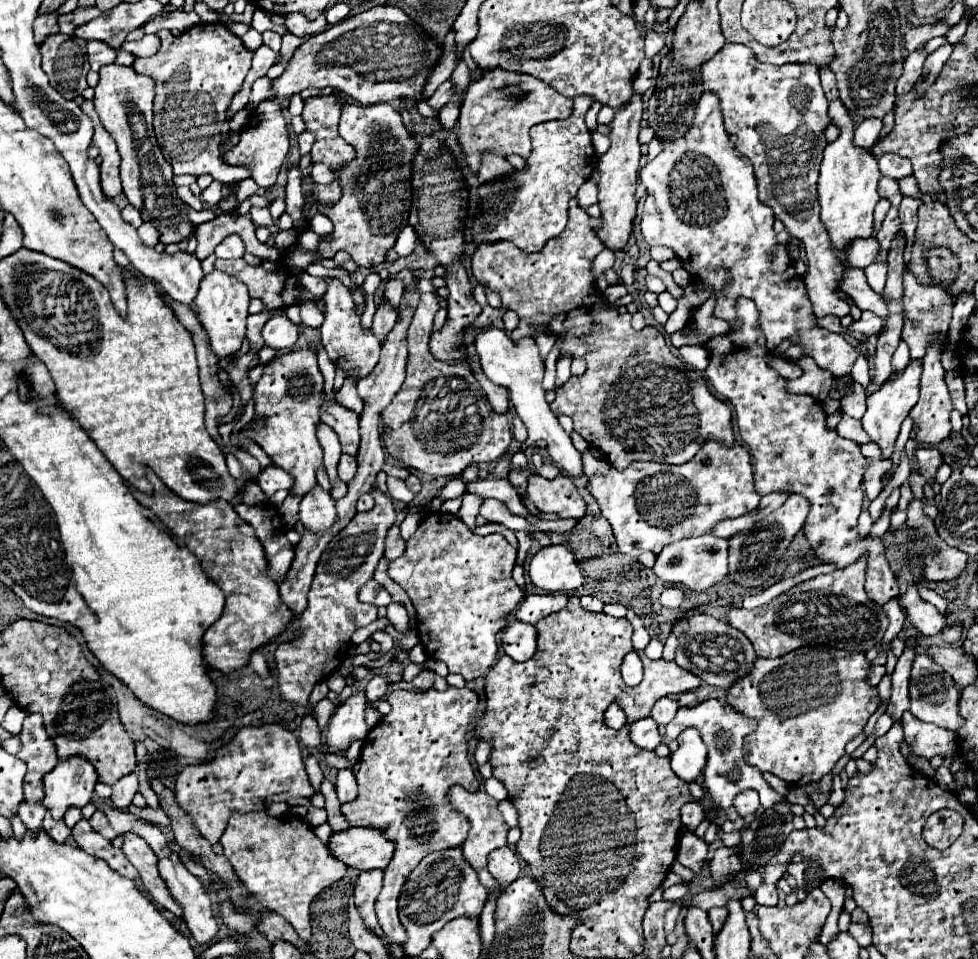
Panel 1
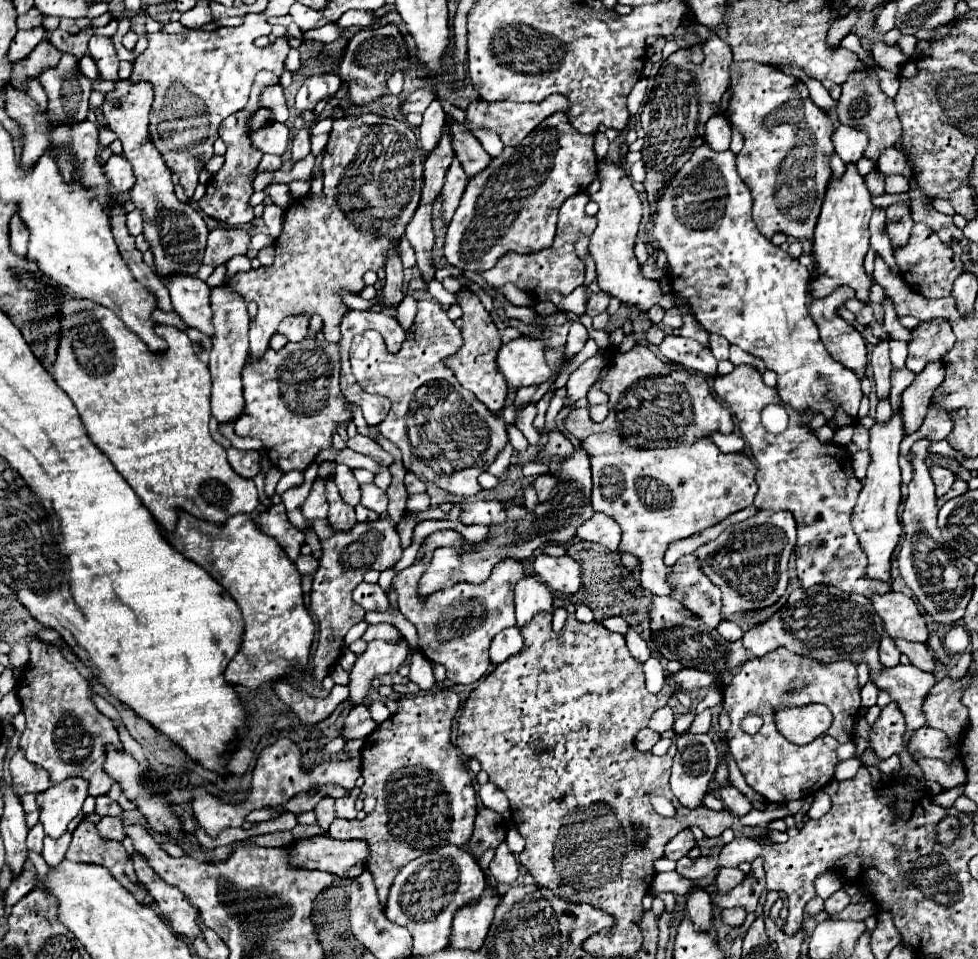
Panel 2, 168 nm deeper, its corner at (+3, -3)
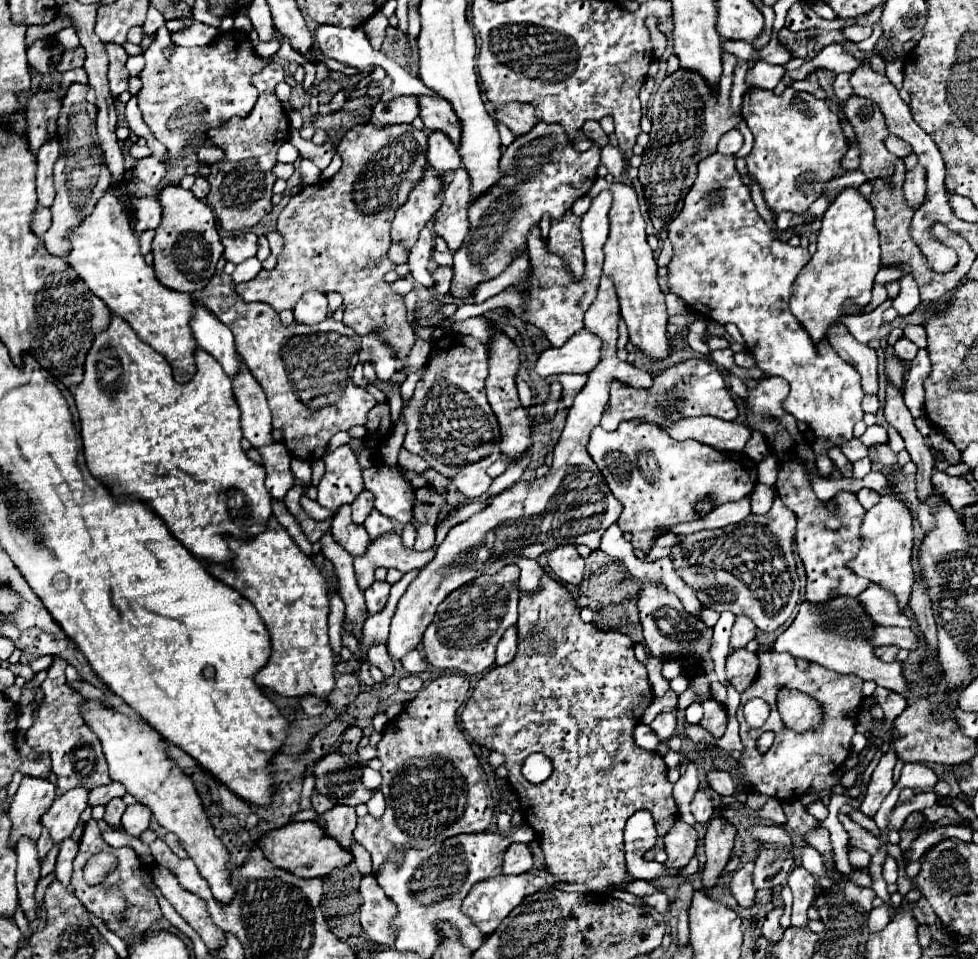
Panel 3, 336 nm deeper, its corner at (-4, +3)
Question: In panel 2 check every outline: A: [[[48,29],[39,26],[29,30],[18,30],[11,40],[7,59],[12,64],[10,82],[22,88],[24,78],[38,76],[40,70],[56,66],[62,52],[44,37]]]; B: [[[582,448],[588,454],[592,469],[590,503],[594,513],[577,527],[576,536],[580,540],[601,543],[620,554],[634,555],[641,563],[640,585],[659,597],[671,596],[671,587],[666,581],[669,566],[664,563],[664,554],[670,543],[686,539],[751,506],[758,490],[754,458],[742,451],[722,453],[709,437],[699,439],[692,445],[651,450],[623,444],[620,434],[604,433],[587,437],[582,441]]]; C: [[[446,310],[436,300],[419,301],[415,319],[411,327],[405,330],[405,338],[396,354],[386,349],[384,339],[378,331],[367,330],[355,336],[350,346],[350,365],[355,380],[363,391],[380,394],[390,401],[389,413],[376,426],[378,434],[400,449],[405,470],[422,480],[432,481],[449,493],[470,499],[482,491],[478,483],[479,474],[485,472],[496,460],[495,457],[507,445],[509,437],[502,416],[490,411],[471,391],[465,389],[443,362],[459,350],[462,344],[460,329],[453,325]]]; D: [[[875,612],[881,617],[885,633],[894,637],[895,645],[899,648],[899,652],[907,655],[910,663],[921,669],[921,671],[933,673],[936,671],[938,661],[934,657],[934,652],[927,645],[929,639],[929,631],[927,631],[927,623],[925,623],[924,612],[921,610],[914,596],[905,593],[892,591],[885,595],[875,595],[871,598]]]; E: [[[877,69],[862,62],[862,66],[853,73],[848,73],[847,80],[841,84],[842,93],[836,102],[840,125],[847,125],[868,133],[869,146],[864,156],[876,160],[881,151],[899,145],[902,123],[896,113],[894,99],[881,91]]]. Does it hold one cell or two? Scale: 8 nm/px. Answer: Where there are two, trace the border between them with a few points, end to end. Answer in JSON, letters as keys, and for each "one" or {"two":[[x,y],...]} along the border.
{"A":{"two":[[42,38],[25,56],[12,64]]},"B":{"two":[[594,511],[598,510],[607,514],[619,527],[618,550]]},"C":"one","D":{"two":[[895,640],[903,639],[926,643]]},"E":"one"}

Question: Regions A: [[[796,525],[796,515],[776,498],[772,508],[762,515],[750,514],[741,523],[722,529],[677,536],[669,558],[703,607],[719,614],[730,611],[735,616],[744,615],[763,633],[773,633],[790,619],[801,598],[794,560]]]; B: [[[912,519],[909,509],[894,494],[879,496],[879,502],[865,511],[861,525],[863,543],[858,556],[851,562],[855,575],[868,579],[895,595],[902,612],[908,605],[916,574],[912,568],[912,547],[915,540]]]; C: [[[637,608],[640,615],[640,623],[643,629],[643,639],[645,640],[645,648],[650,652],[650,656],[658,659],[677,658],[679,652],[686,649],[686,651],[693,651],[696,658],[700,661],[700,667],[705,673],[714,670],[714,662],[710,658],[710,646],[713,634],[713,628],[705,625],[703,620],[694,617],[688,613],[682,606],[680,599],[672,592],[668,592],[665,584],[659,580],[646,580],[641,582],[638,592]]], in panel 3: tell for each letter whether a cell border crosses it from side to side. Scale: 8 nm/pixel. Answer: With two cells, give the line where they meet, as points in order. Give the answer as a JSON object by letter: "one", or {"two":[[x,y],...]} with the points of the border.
{"A":"one","B":"one","C":"one"}

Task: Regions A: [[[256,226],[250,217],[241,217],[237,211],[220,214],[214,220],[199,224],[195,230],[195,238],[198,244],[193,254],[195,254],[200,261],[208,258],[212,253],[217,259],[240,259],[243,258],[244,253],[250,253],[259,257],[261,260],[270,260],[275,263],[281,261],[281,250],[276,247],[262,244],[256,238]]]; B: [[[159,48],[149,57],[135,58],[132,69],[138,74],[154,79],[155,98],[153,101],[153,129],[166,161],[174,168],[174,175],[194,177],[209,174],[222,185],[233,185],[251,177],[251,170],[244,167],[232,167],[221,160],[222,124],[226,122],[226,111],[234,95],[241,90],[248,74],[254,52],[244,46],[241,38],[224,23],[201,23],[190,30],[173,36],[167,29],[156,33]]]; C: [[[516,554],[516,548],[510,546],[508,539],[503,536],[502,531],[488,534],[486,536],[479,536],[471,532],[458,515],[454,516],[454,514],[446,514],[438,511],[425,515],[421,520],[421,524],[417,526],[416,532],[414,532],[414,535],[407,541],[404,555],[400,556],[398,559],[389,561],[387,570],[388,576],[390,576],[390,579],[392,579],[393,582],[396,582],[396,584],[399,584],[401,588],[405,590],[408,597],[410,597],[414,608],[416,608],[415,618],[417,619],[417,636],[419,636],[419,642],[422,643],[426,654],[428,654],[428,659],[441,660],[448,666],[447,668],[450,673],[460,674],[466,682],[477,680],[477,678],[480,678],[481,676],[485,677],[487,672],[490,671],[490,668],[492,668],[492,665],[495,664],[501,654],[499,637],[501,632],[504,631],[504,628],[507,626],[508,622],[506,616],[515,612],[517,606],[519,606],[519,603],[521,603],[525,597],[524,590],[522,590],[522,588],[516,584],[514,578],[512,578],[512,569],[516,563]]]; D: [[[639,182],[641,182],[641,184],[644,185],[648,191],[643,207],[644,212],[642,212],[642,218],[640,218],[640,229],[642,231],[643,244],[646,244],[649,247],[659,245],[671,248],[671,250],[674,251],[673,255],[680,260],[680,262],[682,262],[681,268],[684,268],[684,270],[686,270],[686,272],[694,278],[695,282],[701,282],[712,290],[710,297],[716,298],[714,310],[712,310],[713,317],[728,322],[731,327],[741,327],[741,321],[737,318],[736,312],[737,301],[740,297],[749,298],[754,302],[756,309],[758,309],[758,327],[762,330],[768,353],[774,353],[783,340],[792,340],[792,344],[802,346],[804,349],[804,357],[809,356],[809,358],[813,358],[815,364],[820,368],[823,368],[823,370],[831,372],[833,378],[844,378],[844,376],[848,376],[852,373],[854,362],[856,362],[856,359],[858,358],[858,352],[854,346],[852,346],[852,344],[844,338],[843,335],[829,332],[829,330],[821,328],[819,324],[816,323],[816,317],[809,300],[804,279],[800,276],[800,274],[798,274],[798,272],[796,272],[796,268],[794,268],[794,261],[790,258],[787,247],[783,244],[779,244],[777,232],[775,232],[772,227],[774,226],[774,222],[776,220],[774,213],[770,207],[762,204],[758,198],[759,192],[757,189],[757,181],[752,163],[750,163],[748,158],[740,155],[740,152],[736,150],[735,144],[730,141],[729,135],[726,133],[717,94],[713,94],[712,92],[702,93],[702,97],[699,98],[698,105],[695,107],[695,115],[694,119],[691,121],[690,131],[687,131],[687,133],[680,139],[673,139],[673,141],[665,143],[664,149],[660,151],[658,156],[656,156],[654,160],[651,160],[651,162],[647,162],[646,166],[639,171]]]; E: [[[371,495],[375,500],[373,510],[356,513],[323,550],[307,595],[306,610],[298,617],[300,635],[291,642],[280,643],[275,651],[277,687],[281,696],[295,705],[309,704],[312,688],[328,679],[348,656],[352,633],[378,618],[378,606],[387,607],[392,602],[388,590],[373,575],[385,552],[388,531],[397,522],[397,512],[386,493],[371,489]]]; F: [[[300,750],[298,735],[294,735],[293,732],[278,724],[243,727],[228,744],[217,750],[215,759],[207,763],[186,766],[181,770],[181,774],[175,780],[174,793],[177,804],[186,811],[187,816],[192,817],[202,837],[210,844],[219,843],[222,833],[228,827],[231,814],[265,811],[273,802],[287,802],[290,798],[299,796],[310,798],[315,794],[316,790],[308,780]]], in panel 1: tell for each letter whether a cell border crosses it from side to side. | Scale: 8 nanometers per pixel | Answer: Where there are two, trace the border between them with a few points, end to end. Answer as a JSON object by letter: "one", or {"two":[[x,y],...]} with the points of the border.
{"A":{"two":[[246,251],[239,237],[236,234],[230,234],[213,252]]},"B":"one","C":"one","D":"one","E":{"two":[[373,579],[369,579],[357,591],[357,597],[361,601],[373,604],[376,607]]},"F":"one"}

